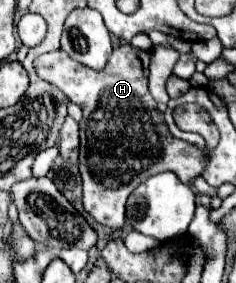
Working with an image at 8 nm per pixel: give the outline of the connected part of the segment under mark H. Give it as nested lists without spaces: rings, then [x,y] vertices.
[[[130,43],[120,45],[112,51],[106,67],[102,71],[88,69],[68,55],[64,51],[50,51],[40,55],[34,61],[36,73],[52,83],[56,89],[66,93],[66,97],[76,103],[84,117],[80,121],[80,173],[82,173],[82,183],[84,183],[84,209],[102,225],[108,225],[112,229],[120,229],[126,219],[126,199],[128,195],[148,177],[162,173],[162,171],[172,171],[180,177],[182,183],[190,185],[204,167],[208,167],[208,151],[212,149],[200,149],[196,145],[190,145],[186,141],[174,139],[168,131],[168,125],[164,123],[162,113],[156,109],[156,103],[148,91],[148,61],[150,61],[150,51],[142,51],[132,47]]]

